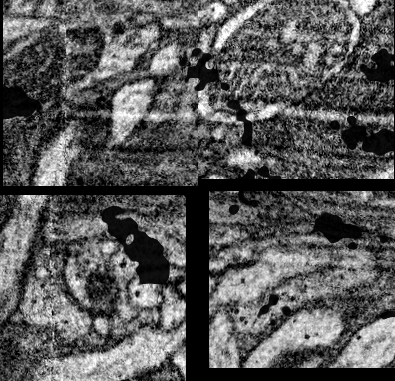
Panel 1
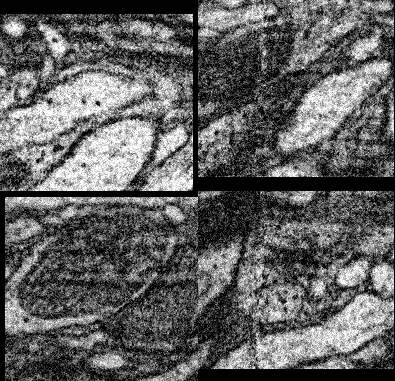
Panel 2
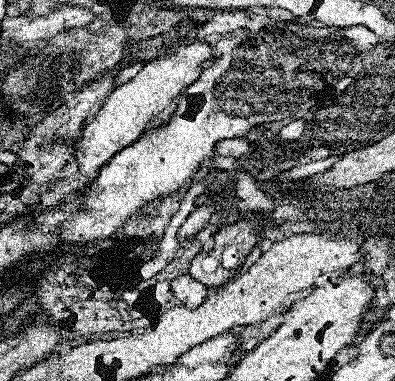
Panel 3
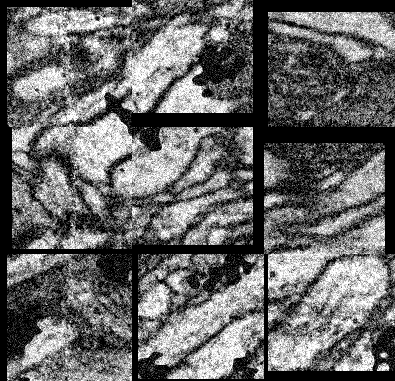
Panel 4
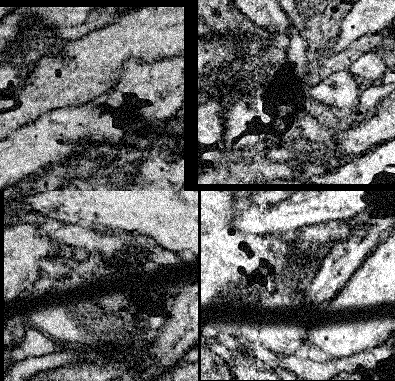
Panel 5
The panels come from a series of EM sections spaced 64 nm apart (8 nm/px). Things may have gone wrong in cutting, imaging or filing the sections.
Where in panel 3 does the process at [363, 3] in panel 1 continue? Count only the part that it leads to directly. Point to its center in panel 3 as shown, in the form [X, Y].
[361, 39]

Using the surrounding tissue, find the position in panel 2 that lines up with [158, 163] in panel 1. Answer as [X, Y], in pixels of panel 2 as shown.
[358, 164]

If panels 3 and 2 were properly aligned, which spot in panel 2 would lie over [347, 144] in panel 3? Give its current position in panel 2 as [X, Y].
[155, 354]

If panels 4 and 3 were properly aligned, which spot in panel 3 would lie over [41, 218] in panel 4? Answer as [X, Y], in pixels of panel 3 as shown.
[33, 221]

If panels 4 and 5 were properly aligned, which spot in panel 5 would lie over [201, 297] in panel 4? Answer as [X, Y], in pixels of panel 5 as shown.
[390, 85]

